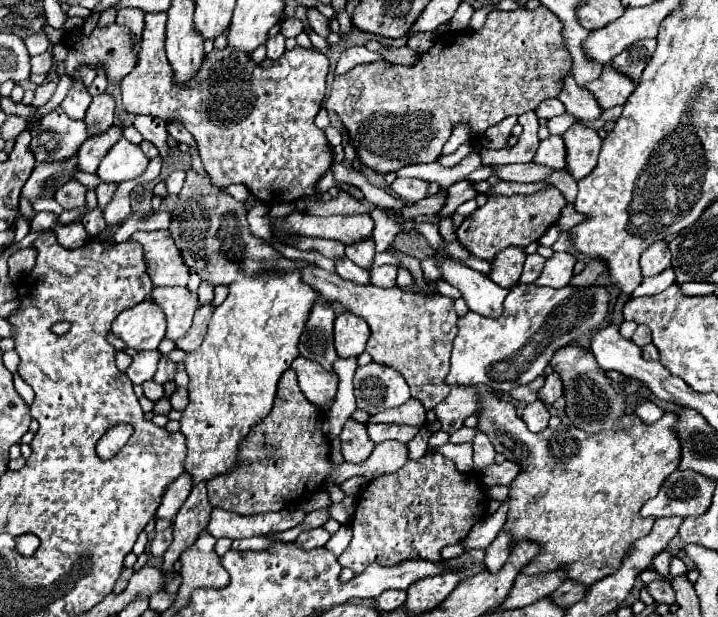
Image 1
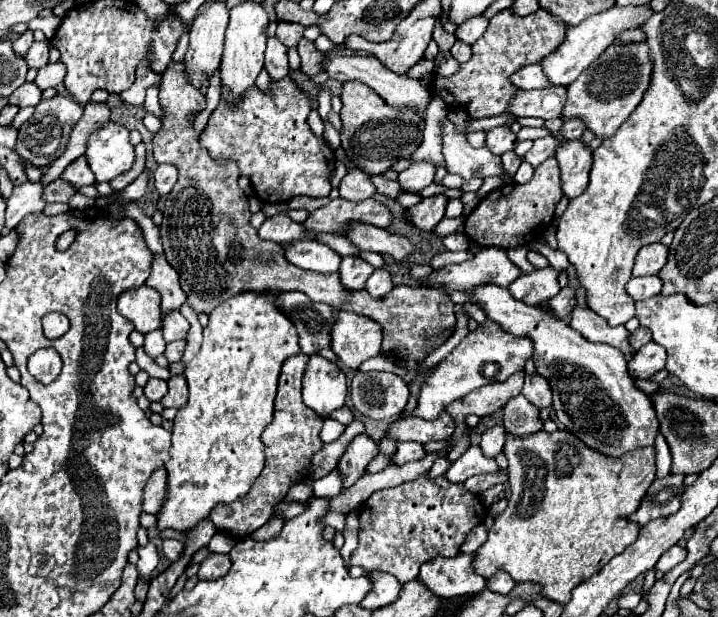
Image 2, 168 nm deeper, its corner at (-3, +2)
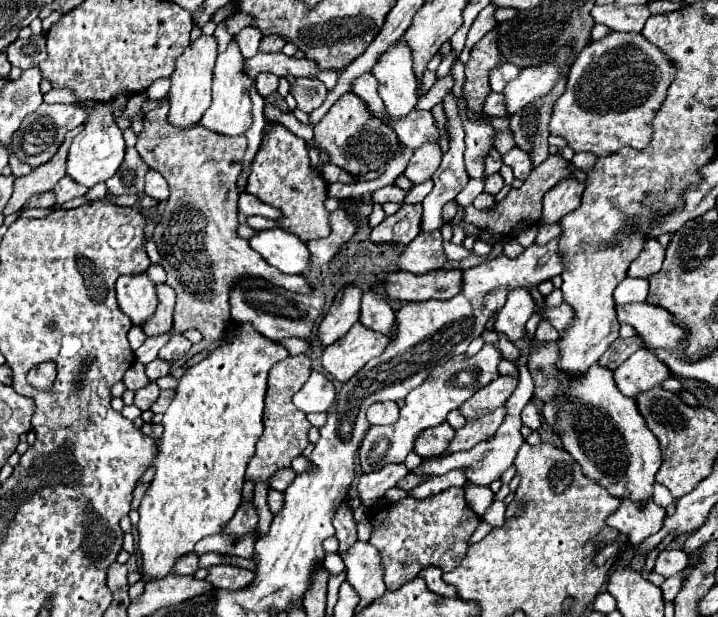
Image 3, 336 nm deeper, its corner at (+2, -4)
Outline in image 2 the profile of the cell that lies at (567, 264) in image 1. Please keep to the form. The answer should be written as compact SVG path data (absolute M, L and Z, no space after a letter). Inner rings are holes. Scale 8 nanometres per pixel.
M553 267L537 269L529 275L519 275L517 281L509 287L509 293L519 301L537 307L547 303L551 297L555 297L561 291L557 277L559 271Z

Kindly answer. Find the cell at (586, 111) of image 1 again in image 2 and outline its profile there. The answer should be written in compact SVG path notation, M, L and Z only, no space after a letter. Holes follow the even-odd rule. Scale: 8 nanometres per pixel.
M537 63L533 65L527 65L527 67L521 67L519 71L515 71L511 77L509 77L511 85L517 87L517 89L541 89L541 87L549 87L547 81L543 81L543 71L539 69Z

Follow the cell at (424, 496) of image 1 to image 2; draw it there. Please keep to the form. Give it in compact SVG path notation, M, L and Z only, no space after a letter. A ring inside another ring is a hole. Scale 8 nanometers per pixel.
M419 477L419 481L403 483L399 487L375 491L361 507L359 507L359 547L351 555L351 565L359 565L365 571L385 571L397 577L399 583L407 583L419 575L419 567L441 555L441 557L455 557L459 547L463 545L467 533L483 523L487 511L479 503L477 495L469 493L461 483L451 483L445 477L427 479Z

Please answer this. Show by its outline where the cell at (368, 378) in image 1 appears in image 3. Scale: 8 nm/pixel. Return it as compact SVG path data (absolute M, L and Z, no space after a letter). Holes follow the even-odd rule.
M384 401L384 403L374 403L370 405L370 411L366 411L366 417L370 425L388 425L398 419L398 405L396 401Z

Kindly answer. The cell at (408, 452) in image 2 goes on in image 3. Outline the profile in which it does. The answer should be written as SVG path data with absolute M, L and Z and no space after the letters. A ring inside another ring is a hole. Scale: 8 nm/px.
M390 463L390 467L382 467L382 471L374 471L374 473L366 473L360 479L358 491L360 491L360 499L362 505L372 507L378 499L384 497L384 493L394 487L404 475L408 475L408 469L404 463Z

